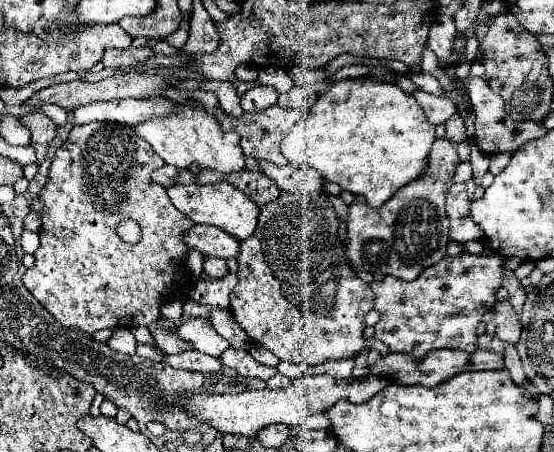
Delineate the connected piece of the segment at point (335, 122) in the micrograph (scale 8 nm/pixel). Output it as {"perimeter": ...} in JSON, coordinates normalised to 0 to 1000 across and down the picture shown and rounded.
{"perimeter":[[[644,173],[644,177],[601,181],[601,190],[594,195],[594,204],[583,208],[583,212],[561,235],[554,261],[540,265],[540,270],[522,288],[522,296],[511,305],[511,345],[514,345],[522,358],[558,363],[558,367],[569,372],[590,403],[605,403],[605,407],[612,407],[619,420],[630,420],[630,425],[637,425],[641,434],[655,434],[670,460],[684,460],[684,456],[691,456],[724,412],[735,412],[738,403],[745,403],[745,398],[753,398],[760,385],[767,385],[771,363],[774,363],[774,336],[778,336],[778,319],[782,319],[782,314],[785,314],[785,274],[778,274],[778,270],[771,265],[764,239],[753,230],[753,221],[749,221],[742,208],[731,208],[717,186]]]}

